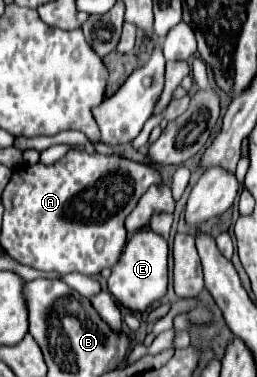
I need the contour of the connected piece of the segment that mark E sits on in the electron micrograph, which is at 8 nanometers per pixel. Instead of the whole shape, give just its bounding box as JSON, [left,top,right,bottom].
[108,228,168,312]

